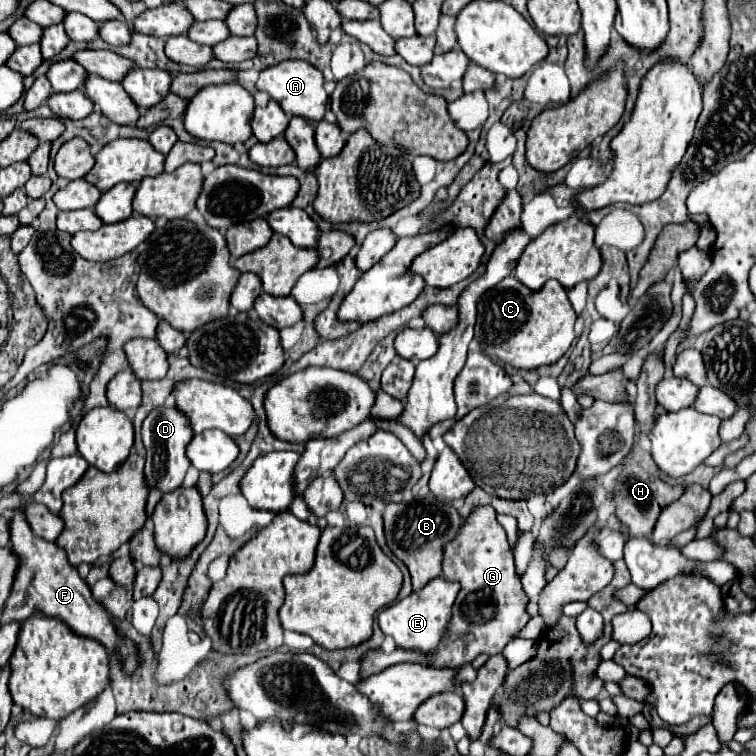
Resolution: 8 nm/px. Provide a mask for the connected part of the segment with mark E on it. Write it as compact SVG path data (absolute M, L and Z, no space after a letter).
M444 577L432 579L424 589L412 591L408 597L392 603L378 615L378 623L384 635L390 635L398 647L418 649L422 653L434 651L444 635L444 627L450 619L450 609L460 591L458 581L448 581Z

